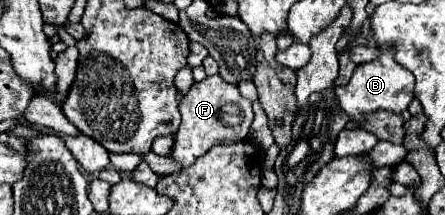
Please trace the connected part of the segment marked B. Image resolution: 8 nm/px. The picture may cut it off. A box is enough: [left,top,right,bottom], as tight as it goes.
[336,44,414,122]

